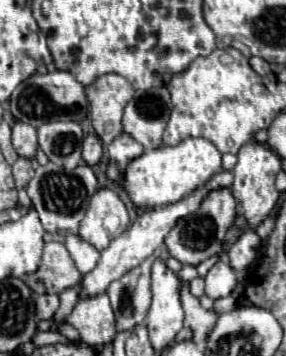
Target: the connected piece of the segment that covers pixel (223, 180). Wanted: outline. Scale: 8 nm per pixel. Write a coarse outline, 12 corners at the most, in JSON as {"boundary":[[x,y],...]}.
{"boundary":[[217,172],[183,200],[145,210],[115,238],[89,274],[79,298],[107,286],[149,258],[175,222],[203,198],[231,186]]}

